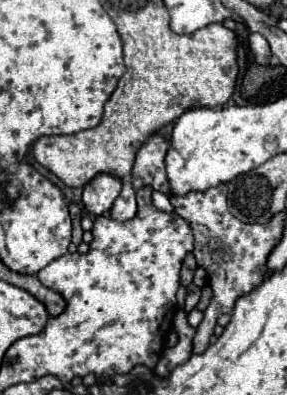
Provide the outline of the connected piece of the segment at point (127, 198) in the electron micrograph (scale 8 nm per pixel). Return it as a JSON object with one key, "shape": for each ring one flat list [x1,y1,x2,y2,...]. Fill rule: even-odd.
{"shape":[[123,181,123,191,119,193,119,197,115,199,113,207,111,207,111,217,117,221,127,221,133,219,137,213,137,203,135,203,135,191,131,187,131,181]]}

